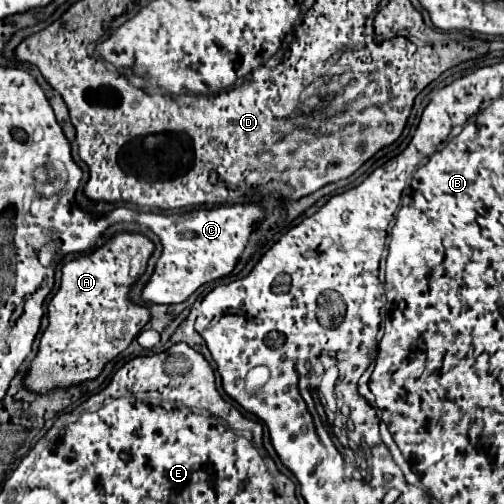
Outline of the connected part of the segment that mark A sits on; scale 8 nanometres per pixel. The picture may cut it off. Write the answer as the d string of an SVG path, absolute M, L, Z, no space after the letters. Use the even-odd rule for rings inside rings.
M118 233L94 253L64 263L60 289L48 303L48 319L50 319L48 329L42 335L40 351L36 359L28 367L26 385L30 389L38 393L46 393L56 387L70 387L70 385L94 379L100 375L106 361L114 359L118 353L122 353L130 345L130 341L140 333L140 327L146 325L146 321L150 319L150 313L146 307L132 305L128 301L128 289L144 273L152 251L154 251L154 245L144 235Z

